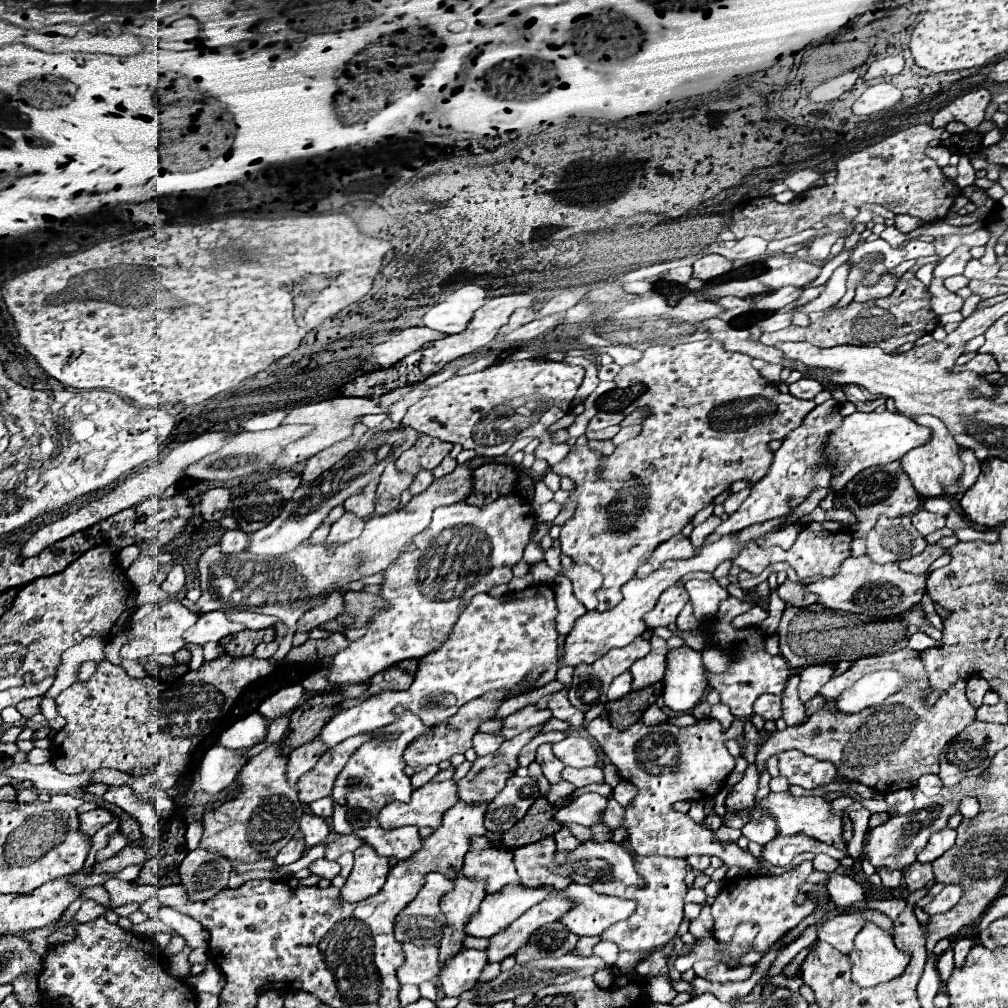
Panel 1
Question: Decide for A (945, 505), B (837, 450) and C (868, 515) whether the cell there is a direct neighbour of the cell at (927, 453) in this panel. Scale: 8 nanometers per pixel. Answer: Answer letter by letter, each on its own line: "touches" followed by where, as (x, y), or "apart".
A: touches (933, 497)
B: touches (921, 444)
C: touches (910, 480)

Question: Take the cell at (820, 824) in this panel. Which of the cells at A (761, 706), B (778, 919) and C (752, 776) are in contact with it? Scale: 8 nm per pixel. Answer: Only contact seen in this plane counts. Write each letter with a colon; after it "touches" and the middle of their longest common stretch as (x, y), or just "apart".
A: apart
B: apart
C: touches (743, 808)

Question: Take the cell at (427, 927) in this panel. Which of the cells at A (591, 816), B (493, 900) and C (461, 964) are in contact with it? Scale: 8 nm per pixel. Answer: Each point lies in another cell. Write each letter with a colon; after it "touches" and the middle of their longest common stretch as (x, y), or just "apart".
A: apart
B: apart
C: apart

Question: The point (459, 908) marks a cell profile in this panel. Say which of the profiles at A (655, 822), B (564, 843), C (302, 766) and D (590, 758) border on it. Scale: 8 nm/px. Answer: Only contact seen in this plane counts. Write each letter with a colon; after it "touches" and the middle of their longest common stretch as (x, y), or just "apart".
A: apart
B: apart
C: apart
D: apart

